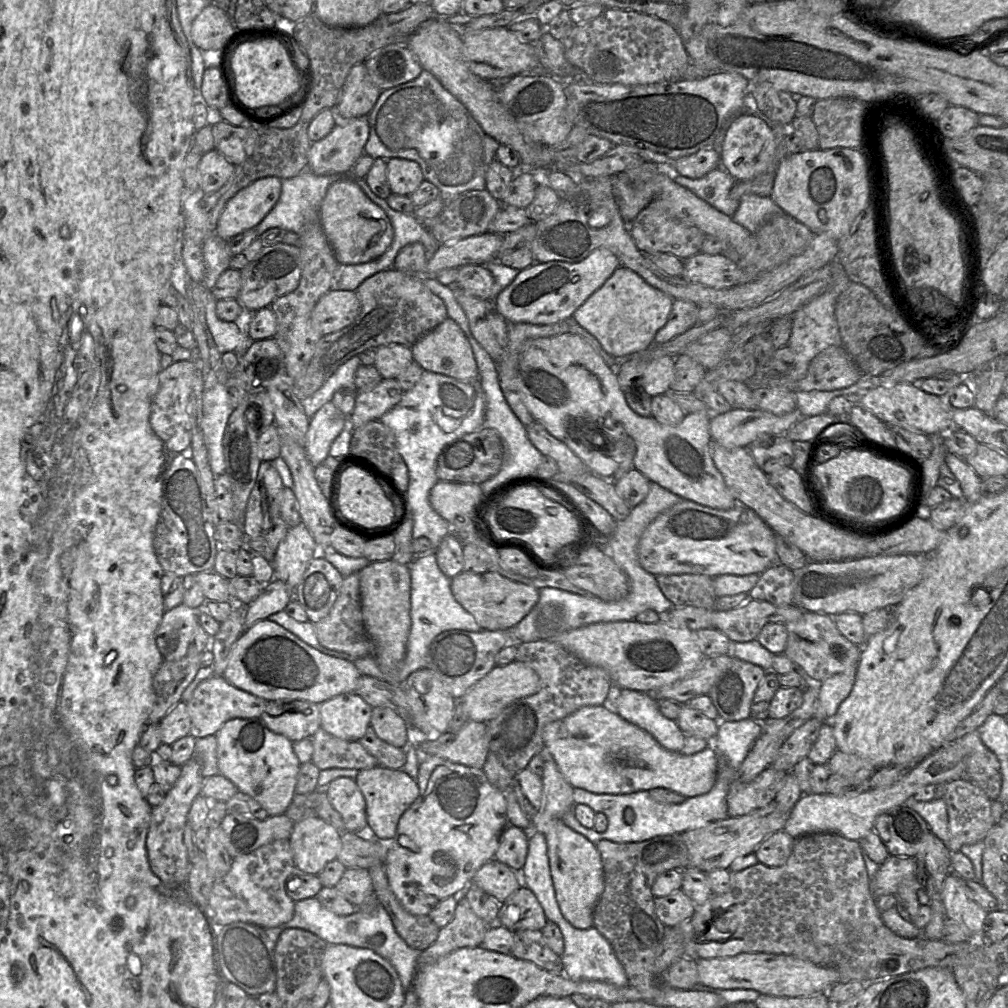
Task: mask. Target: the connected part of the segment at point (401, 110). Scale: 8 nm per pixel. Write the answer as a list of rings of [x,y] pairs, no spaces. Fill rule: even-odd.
[[[423,69],[416,79],[382,91],[367,119],[370,134],[364,153],[374,159],[403,158],[416,161],[424,179],[434,184],[445,200],[467,191],[486,188],[486,173],[496,159],[499,143],[485,133],[468,109],[429,71]]]

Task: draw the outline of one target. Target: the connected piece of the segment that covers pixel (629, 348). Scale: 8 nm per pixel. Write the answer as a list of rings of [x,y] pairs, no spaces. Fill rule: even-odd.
[[[620,265],[607,281],[573,314],[615,359],[643,353],[654,344],[656,333],[666,324],[674,299],[649,285],[634,271]]]

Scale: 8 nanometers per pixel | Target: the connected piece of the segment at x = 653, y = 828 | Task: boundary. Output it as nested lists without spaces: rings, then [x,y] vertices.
[[[719,773],[716,783],[708,793],[686,798],[680,804],[660,803],[652,798],[650,790],[630,794],[595,794],[582,788],[574,788],[574,804],[585,804],[591,807],[595,813],[605,814],[608,819],[607,830],[598,832],[594,828],[582,826],[571,810],[562,816],[562,820],[569,828],[583,835],[594,844],[601,840],[617,843],[643,842],[658,836],[681,834],[729,817],[727,807],[728,790],[729,783],[727,779],[721,778]]]

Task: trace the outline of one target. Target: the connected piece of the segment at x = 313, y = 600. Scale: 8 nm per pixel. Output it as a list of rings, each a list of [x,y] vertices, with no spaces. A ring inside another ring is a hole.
[[[318,554],[310,562],[294,590],[294,599],[305,610],[308,621],[316,624],[329,614],[339,594],[343,578],[322,554]]]

